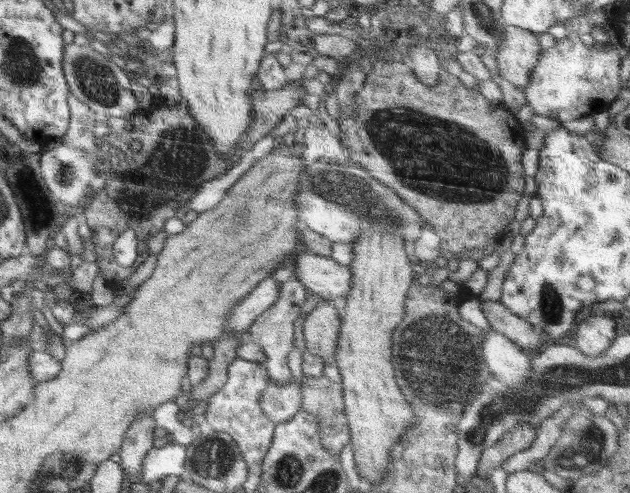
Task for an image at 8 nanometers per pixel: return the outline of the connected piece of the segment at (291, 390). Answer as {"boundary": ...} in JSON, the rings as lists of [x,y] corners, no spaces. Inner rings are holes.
{"boundary":[[[294,344],[293,351],[287,355],[287,366],[291,372],[291,380],[286,383],[270,381],[262,394],[259,406],[267,414],[267,418],[276,424],[291,419],[300,411],[302,402],[301,379],[302,353]]]}

